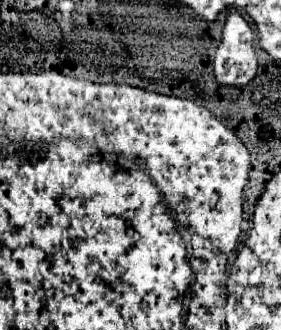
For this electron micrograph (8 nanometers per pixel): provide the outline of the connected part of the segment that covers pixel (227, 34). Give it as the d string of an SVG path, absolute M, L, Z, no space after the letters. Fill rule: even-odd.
M231 8L225 18L221 42L213 60L213 72L217 82L227 86L241 86L255 76L257 52L253 40L253 24L245 20L239 10Z

